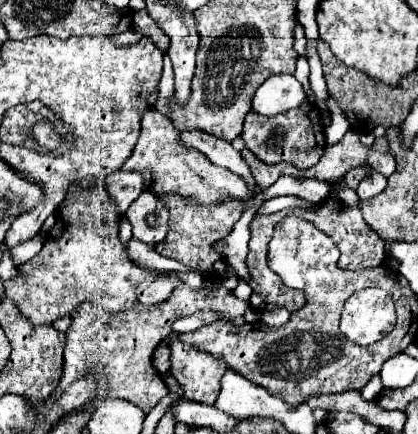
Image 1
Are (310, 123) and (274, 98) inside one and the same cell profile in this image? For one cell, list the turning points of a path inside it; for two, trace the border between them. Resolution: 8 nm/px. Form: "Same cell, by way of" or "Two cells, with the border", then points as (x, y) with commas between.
Two cells, with the border (252, 110), (266, 117), (275, 117), (292, 109), (302, 108), (302, 105), (305, 104)

